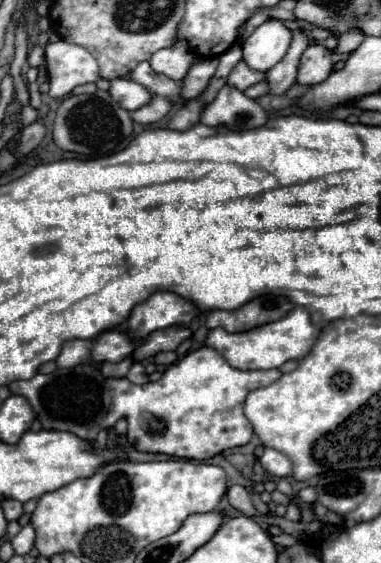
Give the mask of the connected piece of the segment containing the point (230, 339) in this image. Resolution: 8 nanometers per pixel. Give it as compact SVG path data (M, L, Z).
M297 306L293 312L289 312L289 316L257 326L249 332L225 332L225 328L213 328L207 334L205 346L217 350L233 368L239 370L269 370L269 368L281 368L287 360L295 360L295 358L305 358L313 346L313 342L317 340L319 328L315 328L311 324L309 312L301 306Z

